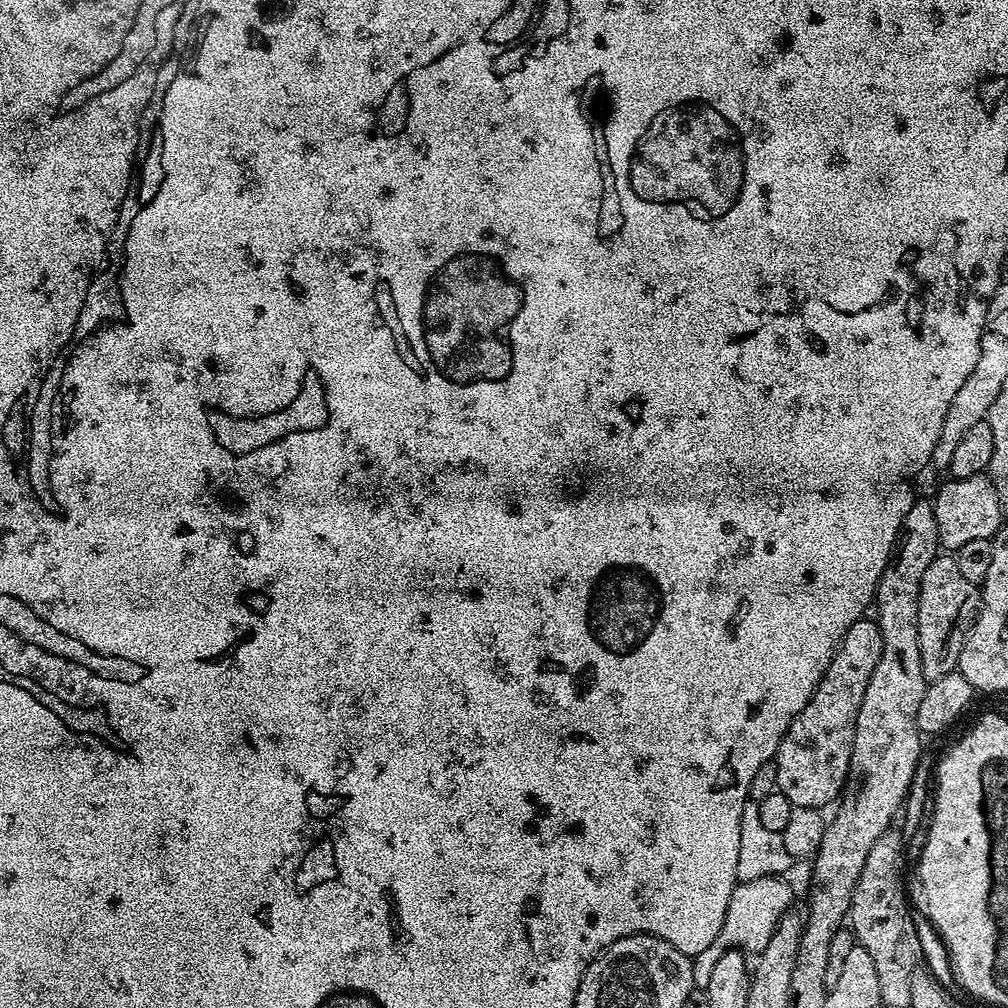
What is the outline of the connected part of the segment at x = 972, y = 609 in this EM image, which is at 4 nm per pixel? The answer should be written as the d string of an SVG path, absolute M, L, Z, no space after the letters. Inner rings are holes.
M938 554L926 574L918 594L918 646L922 654L922 674L931 682L957 671L962 646L980 614L981 589L971 584L960 571L955 555Z

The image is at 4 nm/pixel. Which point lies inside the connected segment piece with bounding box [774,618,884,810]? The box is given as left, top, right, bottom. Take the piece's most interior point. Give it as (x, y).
(813, 760)

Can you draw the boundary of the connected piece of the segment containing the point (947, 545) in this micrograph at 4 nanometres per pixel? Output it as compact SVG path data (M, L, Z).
M987 475L961 480L948 478L945 481L932 500L941 549L955 554L959 548L966 546L966 542L975 542L977 538L991 540L1006 520L998 498L998 490L994 490L992 481Z

